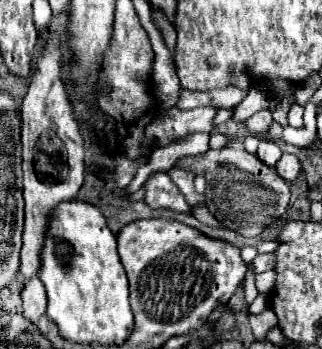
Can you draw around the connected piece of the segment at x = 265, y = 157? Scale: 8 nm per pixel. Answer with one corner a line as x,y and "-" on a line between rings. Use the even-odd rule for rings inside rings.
262,140
257,150
257,156
266,165
274,167
282,156
282,150
276,146
274,141

